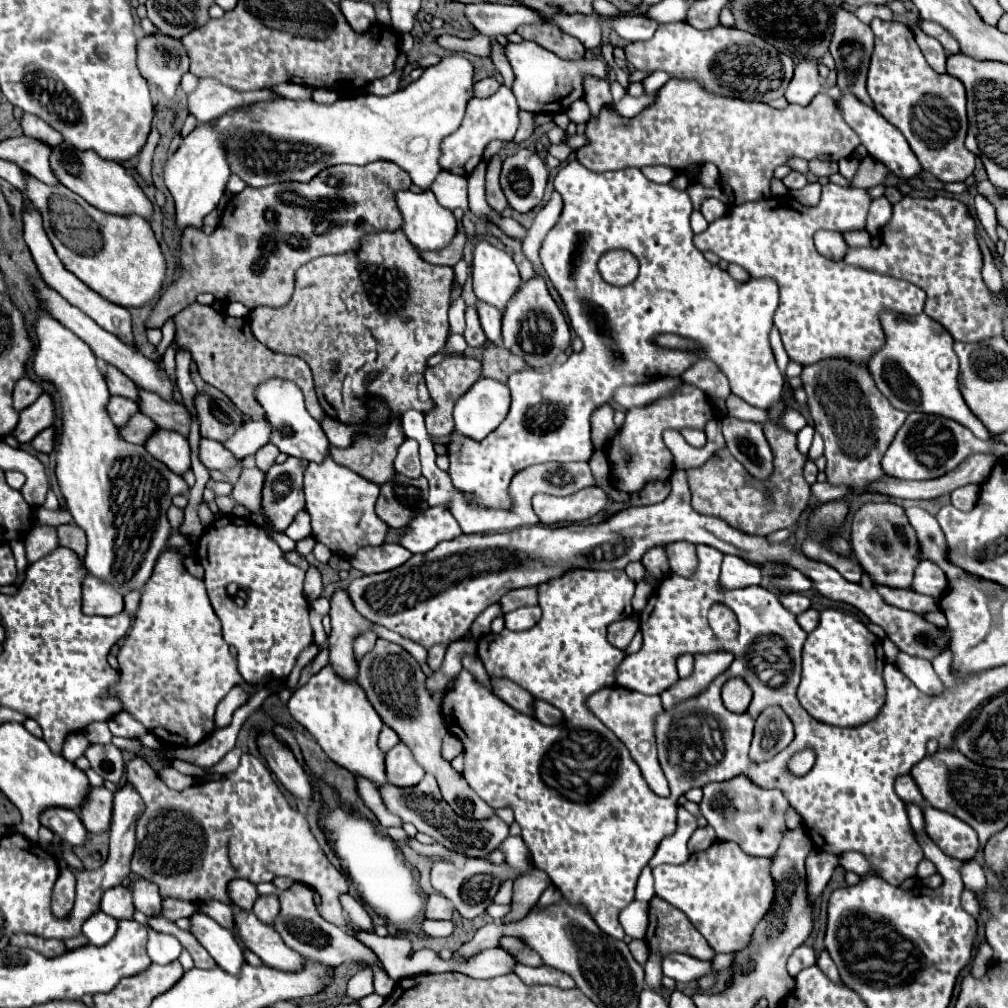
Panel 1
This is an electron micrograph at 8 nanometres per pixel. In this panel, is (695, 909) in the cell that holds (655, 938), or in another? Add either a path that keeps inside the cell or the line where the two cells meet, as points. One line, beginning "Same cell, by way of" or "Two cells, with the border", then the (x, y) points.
Two cells, with the border (655, 894), (670, 903), (670, 905), (676, 906), (680, 911), (683, 911), (685, 916), (692, 920), (694, 927), (705, 937), (708, 945), (717, 954)

